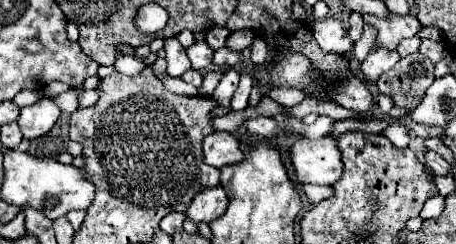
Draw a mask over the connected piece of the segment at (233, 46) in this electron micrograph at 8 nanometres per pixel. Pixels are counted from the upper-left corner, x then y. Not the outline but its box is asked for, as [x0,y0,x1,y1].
[225,30,255,52]

